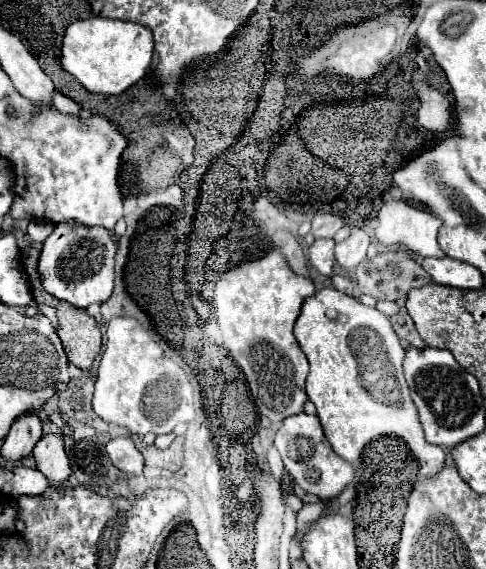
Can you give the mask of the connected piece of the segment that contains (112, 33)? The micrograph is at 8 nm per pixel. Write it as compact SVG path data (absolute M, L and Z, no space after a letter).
M88 18L72 22L66 28L60 52L60 64L70 72L88 92L96 94L122 94L128 86L136 84L152 62L152 32L134 22Z

